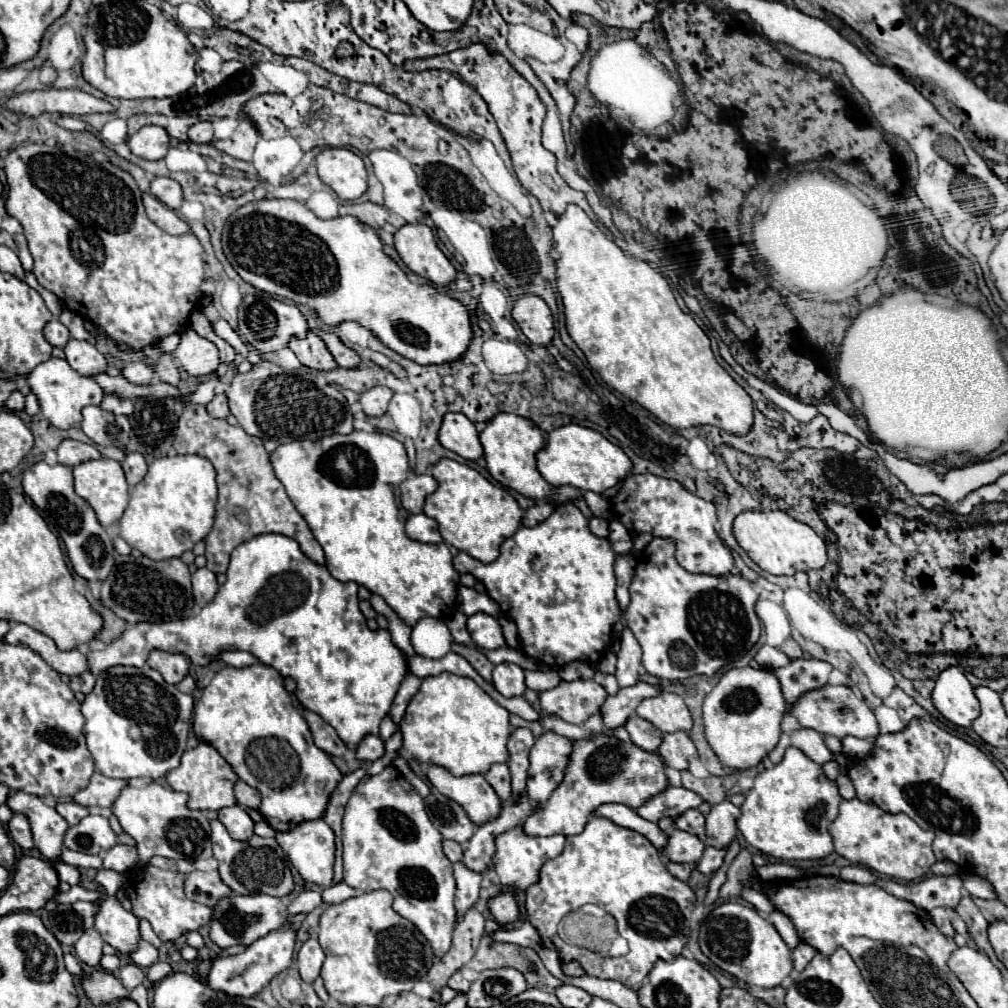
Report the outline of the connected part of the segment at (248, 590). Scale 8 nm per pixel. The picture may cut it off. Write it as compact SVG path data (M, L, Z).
M276 533L258 535L232 551L226 583L218 589L214 599L200 609L198 615L168 623L136 623L126 629L124 635L114 639L104 651L88 653L90 671L98 675L114 665L142 667L152 649L182 653L194 665L202 667L216 661L222 651L240 649L252 653L260 663L274 667L282 677L292 677L298 683L298 701L334 727L350 751L356 751L358 743L366 735L378 735L378 725L388 715L392 699L408 673L406 657L392 643L390 633L386 629L368 629L366 617L358 609L358 585L354 581L342 583L334 579L324 565L308 559L294 539Z

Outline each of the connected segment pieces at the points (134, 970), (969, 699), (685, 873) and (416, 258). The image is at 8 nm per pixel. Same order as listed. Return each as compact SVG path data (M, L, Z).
M126 965L120 969L120 979L122 979L122 985L126 985L126 989L134 989L136 985L140 985L144 981L144 971L138 967L138 965Z
M948 667L938 675L932 691L932 703L950 723L960 727L970 727L980 709L974 687L960 667Z
M668 861L666 867L668 867L668 871L670 871L676 879L680 879L680 881L688 881L688 877L690 877L690 873L692 873L692 865L674 865L672 861Z
M404 225L396 231L394 245L404 265L434 285L448 285L456 279L456 269L440 251L430 227Z

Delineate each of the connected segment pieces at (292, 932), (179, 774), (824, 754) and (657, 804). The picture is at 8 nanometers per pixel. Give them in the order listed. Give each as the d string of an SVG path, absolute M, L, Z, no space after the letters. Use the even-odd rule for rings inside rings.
M286 923L282 929L270 931L264 937L264 947L260 943L254 943L248 945L240 955L216 959L208 975L208 987L232 997L254 997L272 981L272 977L276 977L278 973L282 973L292 965L294 945L296 945L296 929L292 929L292 923Z
M206 743L196 745L194 749L188 749L182 755L182 763L180 767L172 769L166 775L166 785L174 791L182 791L188 795L188 809L198 809L198 811L218 811L222 807L234 805L234 781L238 781L238 777L234 777L234 771L230 769L230 765L226 765L226 761L222 761L220 753Z
M798 729L798 731L790 731L790 733L782 733L782 737L780 737L780 741L778 741L778 745L770 751L770 761L776 765L776 763L780 763L782 761L782 757L784 757L784 751L788 749L788 747L798 747L806 757L810 757L812 761L816 761L816 763L826 763L826 761L830 761L830 759L836 759L838 763L840 763L840 769L842 769L842 773L846 773L846 757L844 755L832 755L828 749L826 749L826 745L824 745L824 739L822 739L822 735L818 733L818 731L814 731L814 729Z
M668 787L666 791L658 793L656 797L650 797L644 805L636 809L636 813L646 821L660 821L664 817L676 817L688 809L700 807L702 799L696 793L690 793L682 787Z

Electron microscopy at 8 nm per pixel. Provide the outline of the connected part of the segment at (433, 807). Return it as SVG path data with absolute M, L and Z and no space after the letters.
M432 789L432 793L424 799L424 805L432 825L442 833L444 839L466 843L472 837L474 825L458 803Z

